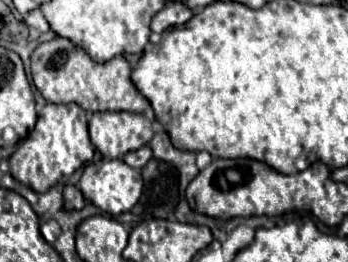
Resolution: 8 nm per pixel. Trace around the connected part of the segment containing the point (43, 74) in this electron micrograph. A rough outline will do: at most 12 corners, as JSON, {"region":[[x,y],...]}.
{"region":[[67,38],[31,54],[47,102],[143,114],[123,56],[99,64]]}

